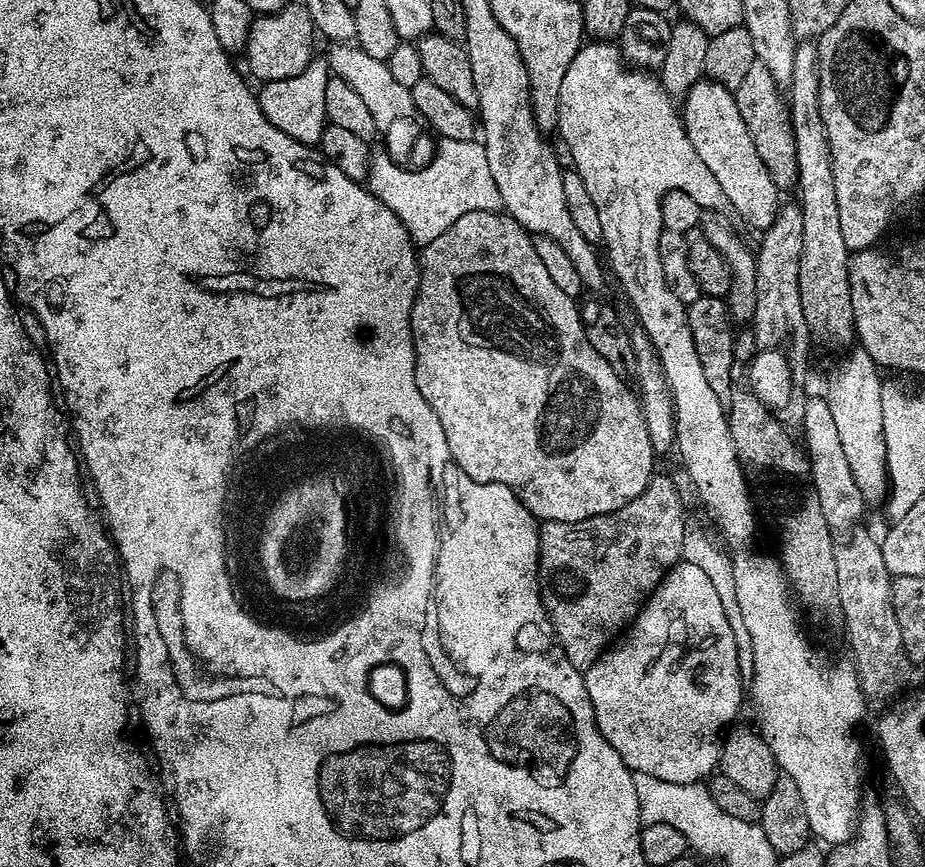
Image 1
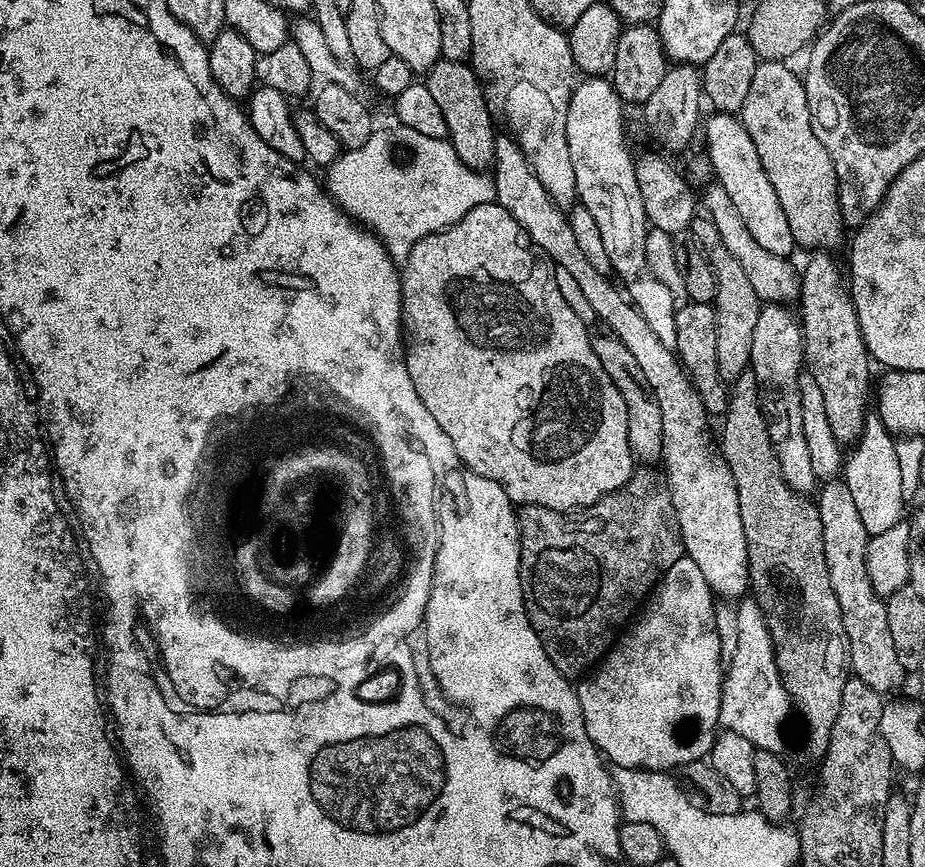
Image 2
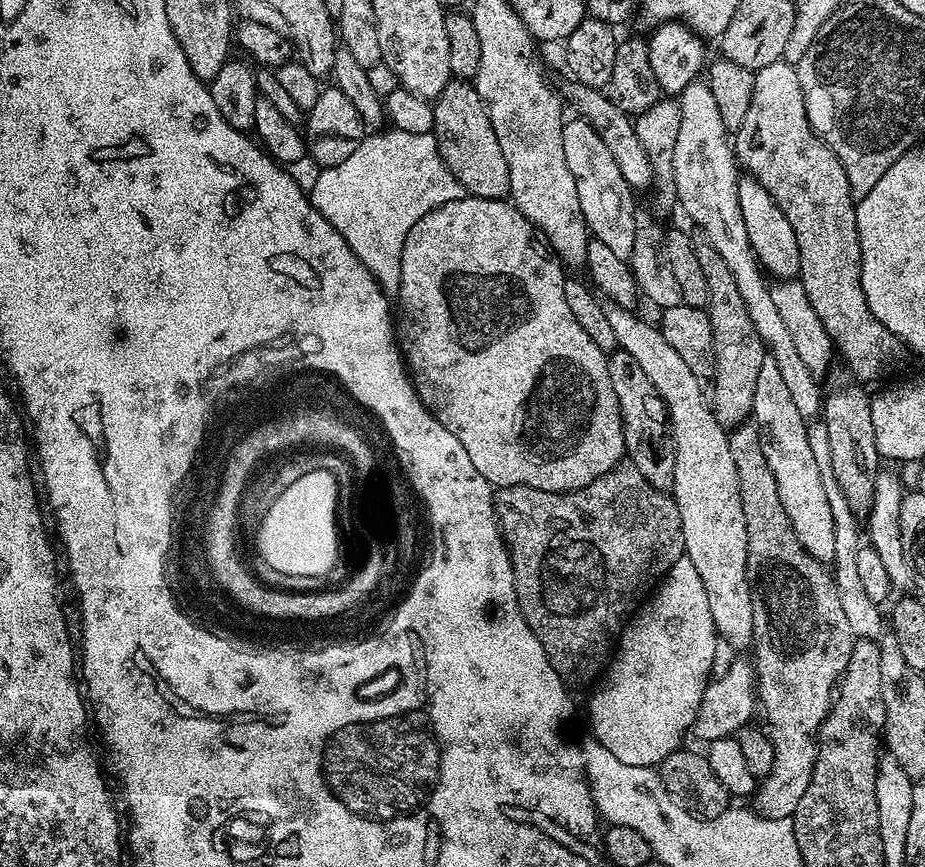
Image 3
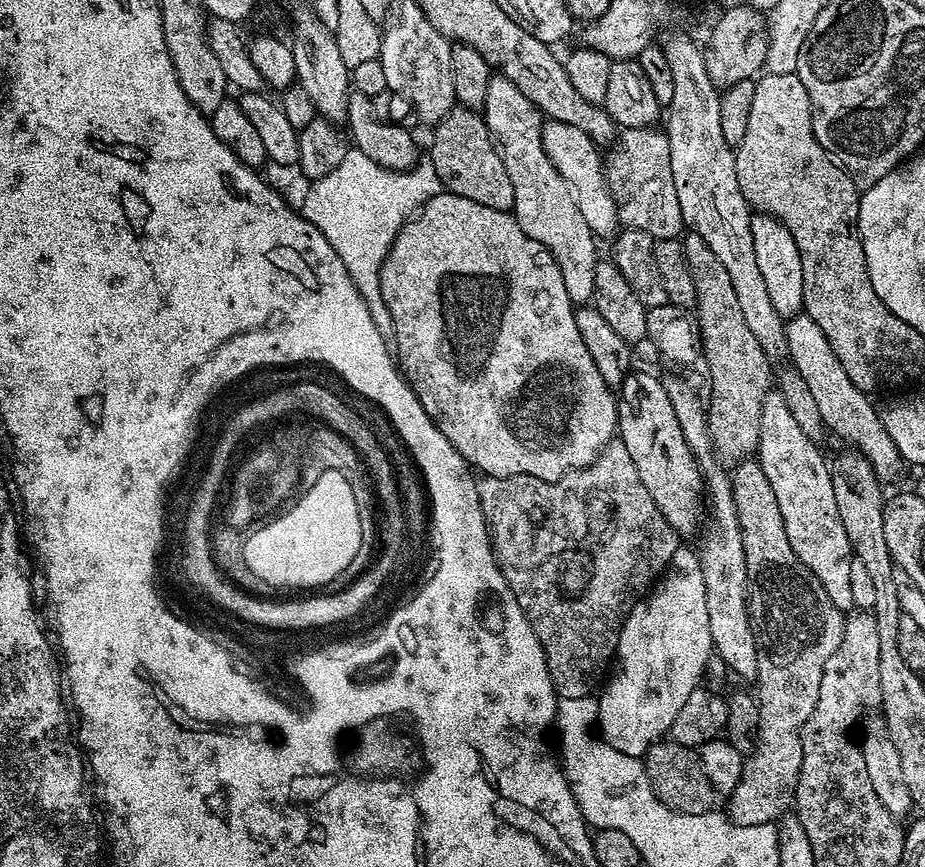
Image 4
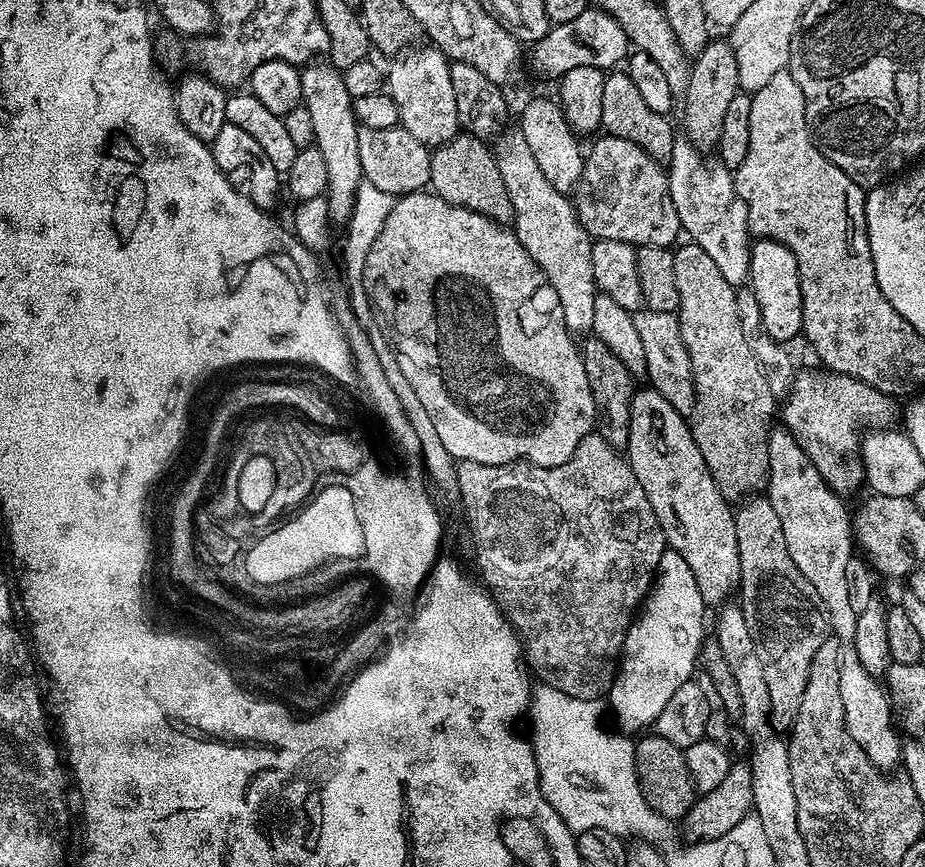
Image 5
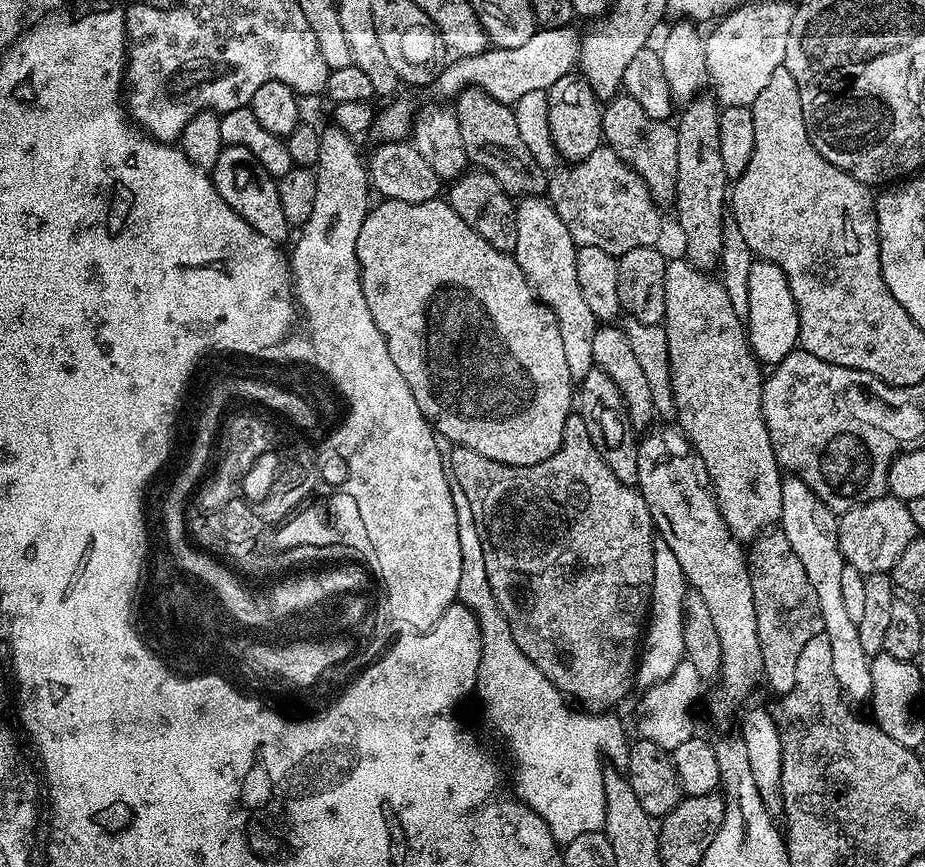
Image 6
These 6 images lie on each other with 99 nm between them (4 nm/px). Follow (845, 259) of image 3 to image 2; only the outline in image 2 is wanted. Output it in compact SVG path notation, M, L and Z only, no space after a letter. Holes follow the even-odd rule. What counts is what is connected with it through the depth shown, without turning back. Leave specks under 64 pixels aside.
M760 60L750 82L750 90L746 93L746 102L740 107L738 115L746 126L746 134L750 134L750 142L754 142L754 150L758 150L758 158L762 158L762 170L766 170L766 178L770 178L774 185L782 210L786 210L797 245L807 250L836 250L844 240L846 225L840 212L840 191L836 185L834 162L812 129L803 79L797 73L795 76L788 66L783 60Z

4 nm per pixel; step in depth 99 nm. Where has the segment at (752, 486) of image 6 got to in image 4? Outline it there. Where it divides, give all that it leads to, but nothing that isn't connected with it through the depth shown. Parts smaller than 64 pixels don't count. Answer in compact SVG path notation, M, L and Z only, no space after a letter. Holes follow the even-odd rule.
M689 231L683 237L684 253L686 262L690 266L690 274L694 277L694 290L696 291L696 302L694 315L696 325L700 328L702 338L703 363L708 363L708 384L712 387L712 393L706 396L706 415L708 418L708 437L712 440L712 451L721 461L739 462L751 457L758 446L758 426L760 425L760 414L765 392L769 391L774 380L774 368L768 359L768 355L758 346L750 326L746 326L746 318L742 318L742 309L738 306L738 297L734 294L734 286L730 283L730 274L718 262L714 250L702 242L697 232Z

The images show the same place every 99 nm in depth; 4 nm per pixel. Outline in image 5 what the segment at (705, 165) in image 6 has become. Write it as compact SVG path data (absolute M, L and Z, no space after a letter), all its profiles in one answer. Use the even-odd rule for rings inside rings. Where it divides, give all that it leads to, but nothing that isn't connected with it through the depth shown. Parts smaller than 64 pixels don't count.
M709 39L703 50L696 53L690 64L688 85L682 93L684 100L684 132L683 135L698 149L715 149L720 142L722 118L730 102L738 94L740 79L736 59L732 53L731 43L727 39Z

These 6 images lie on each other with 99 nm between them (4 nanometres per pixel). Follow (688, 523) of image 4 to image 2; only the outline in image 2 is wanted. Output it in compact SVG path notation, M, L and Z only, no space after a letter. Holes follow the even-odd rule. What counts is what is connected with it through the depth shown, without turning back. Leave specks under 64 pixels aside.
M614 334L605 335L593 335L592 345L594 346L594 352L598 354L598 360L602 362L602 366L608 371L614 386L618 386L618 390L626 402L632 455L636 457L641 465L655 465L664 454L662 410L658 406L658 398L646 382L646 374L642 374L642 366L638 366L638 358L634 358L634 354L630 354L626 342L622 342Z

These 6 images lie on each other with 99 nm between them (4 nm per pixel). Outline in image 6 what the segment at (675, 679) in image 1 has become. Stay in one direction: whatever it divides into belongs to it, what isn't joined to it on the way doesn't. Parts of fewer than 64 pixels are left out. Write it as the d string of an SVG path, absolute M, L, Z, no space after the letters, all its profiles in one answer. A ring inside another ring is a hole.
M659 538L653 539L654 546L654 580L652 581L652 599L648 605L646 635L642 640L642 651L638 656L638 667L634 680L641 689L647 690L653 684L660 684L684 659L684 610L682 601L686 591L686 581L682 566L678 566L678 558L674 558L674 550L666 546Z

